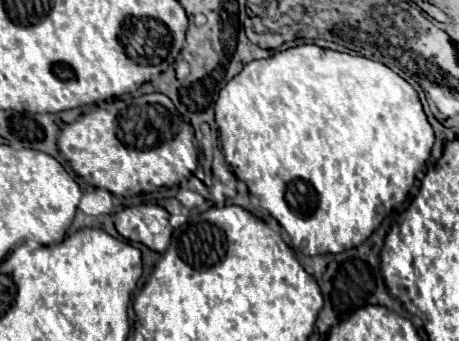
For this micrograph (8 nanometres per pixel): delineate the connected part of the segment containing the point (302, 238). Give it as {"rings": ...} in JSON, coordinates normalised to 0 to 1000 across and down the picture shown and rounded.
{"rings":[[[686,129],[625,141],[577,176],[542,182],[477,270],[477,287],[468,299],[468,358],[477,370],[477,405],[481,405],[481,434],[486,434],[490,469],[503,481],[512,516],[538,540],[542,563],[564,587],[564,598],[577,616],[586,616],[586,628],[625,674],[638,721],[669,751],[691,751],[691,745],[712,745],[712,739],[734,745],[756,727],[773,727],[791,704],[800,704],[808,692],[808,680],[834,651],[834,639],[865,598],[882,592],[882,581],[908,522],[926,516],[930,463],[939,452],[943,411],[948,411],[943,375],[922,328],[913,282],[887,235],[878,235],[869,217],[861,217],[852,199],[843,199],[830,182],[813,182],[813,176],[804,176],[795,164],[778,164],[778,158],[752,158],[752,152],[699,141]]]}

